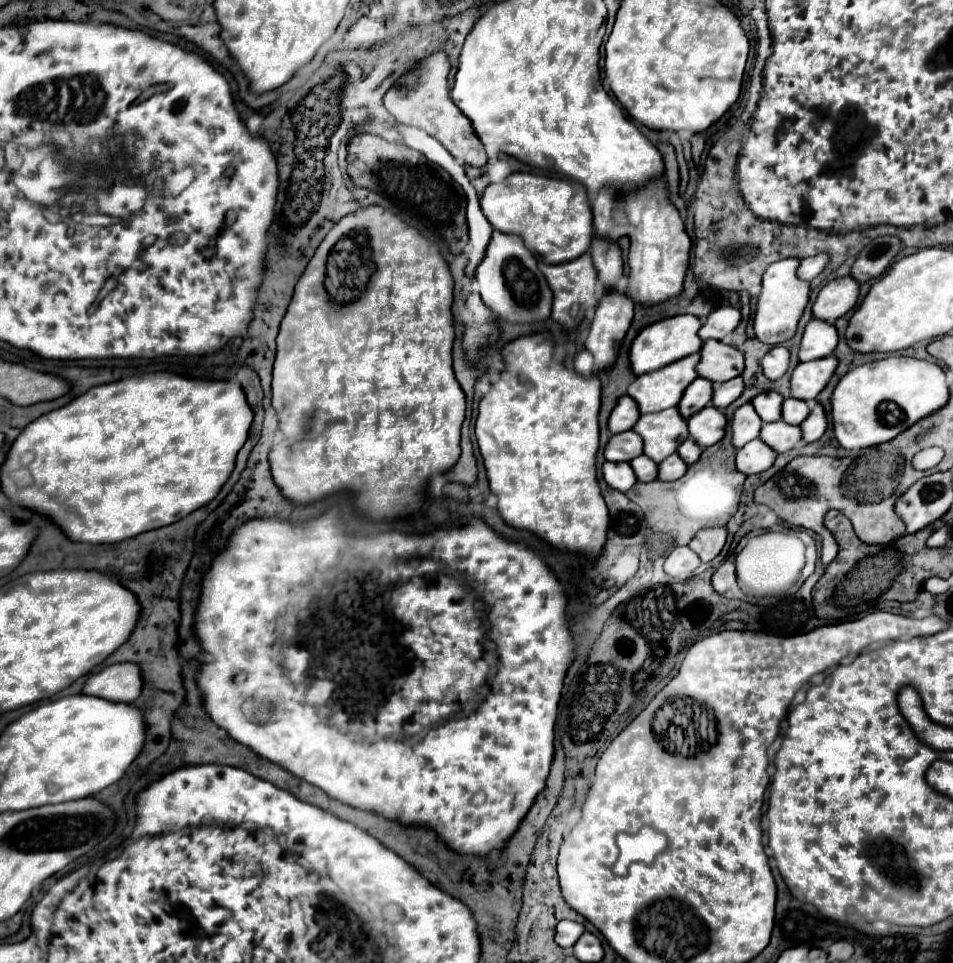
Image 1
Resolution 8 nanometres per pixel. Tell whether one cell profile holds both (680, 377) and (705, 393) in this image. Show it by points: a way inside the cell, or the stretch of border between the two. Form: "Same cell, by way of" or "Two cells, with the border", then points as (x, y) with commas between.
Two cells, with the border (678, 407), (687, 386), (699, 377)

